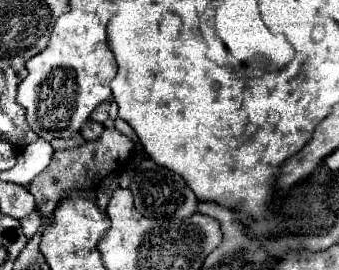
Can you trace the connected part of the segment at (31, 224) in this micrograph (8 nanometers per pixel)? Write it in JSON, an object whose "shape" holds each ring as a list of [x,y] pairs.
{"shape":[[[33,211],[29,217],[25,217],[25,219],[21,221],[21,227],[23,227],[25,237],[31,239],[31,237],[39,231],[39,227],[41,227],[41,217],[37,215],[37,211]]]}

